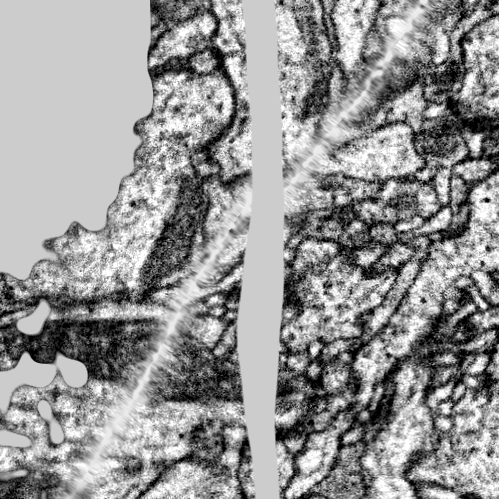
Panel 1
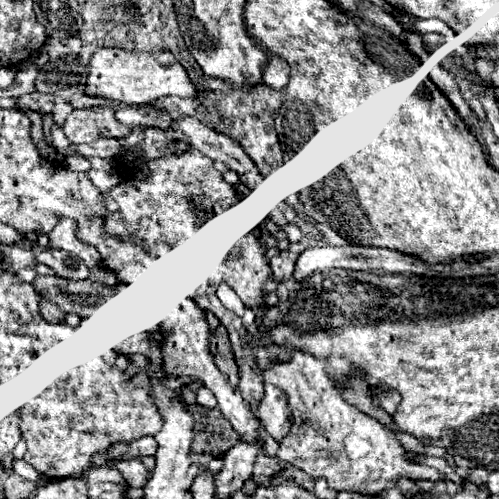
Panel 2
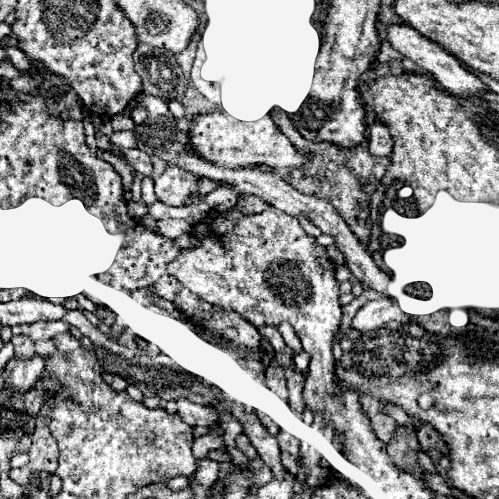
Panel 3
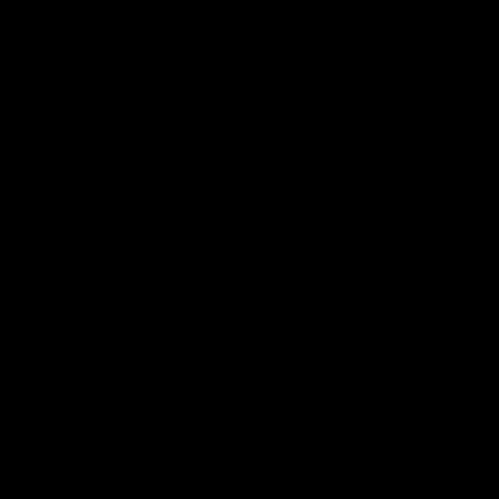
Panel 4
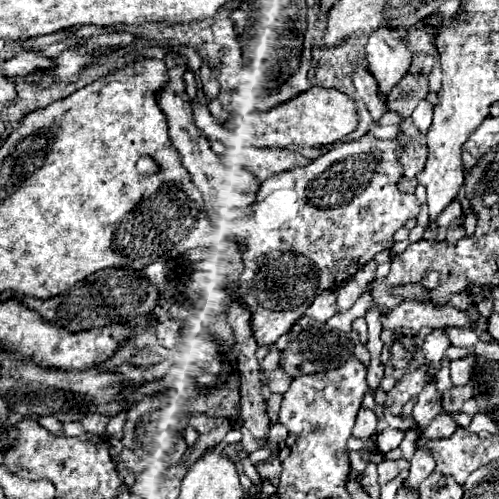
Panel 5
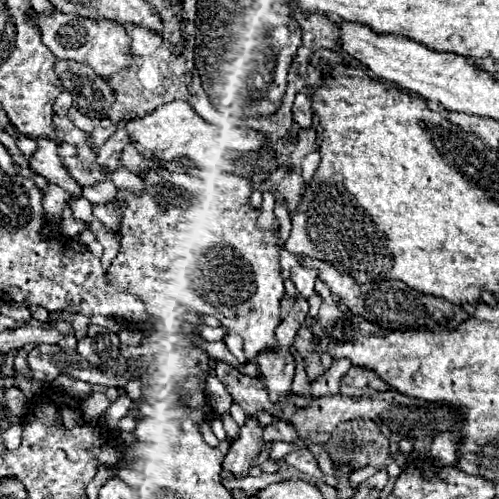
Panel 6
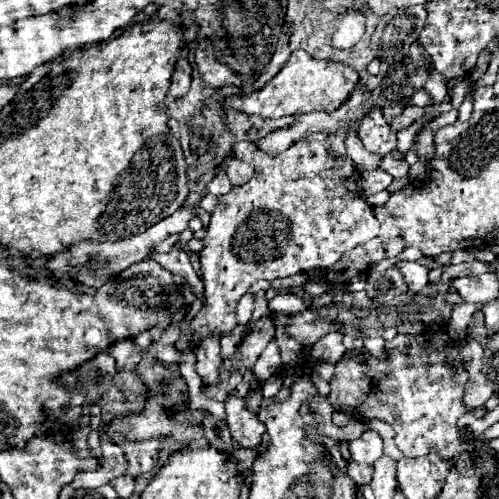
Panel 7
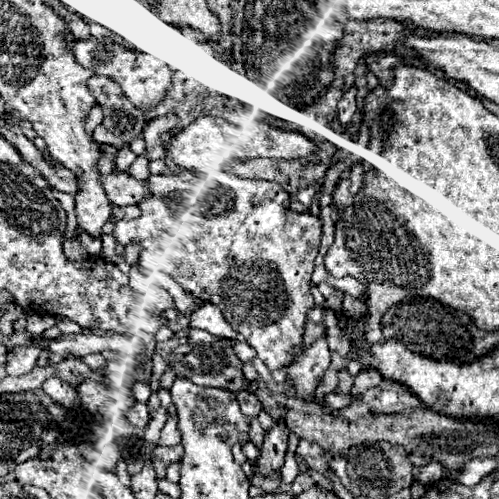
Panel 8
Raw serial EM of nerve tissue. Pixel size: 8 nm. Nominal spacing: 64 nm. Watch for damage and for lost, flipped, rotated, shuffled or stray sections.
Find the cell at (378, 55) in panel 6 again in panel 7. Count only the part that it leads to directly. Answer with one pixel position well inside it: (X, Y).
(16, 50)

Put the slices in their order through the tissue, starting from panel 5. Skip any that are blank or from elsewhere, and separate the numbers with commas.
5, 8, 6, 7, 3, 2, 1

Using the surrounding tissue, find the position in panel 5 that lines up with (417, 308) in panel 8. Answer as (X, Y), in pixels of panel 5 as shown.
(125, 277)

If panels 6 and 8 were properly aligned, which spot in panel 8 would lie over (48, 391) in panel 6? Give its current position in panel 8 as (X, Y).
(73, 404)

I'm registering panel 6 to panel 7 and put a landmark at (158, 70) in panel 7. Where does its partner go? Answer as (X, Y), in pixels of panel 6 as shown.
(324, 108)

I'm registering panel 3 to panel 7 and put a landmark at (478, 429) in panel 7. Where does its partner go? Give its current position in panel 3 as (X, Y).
(36, 482)

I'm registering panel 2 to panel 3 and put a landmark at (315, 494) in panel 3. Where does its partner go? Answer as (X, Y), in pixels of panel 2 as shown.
(284, 444)

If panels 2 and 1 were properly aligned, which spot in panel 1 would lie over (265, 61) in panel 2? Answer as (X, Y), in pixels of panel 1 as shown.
(213, 142)

